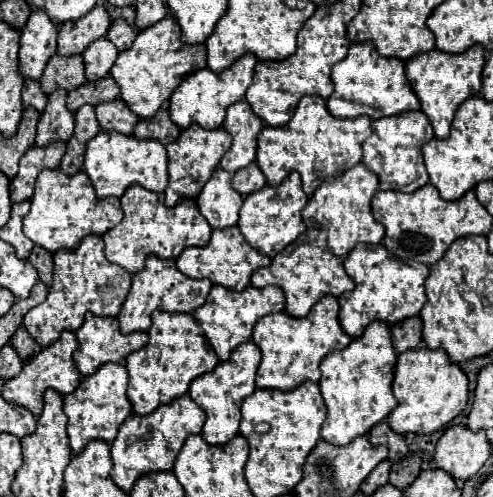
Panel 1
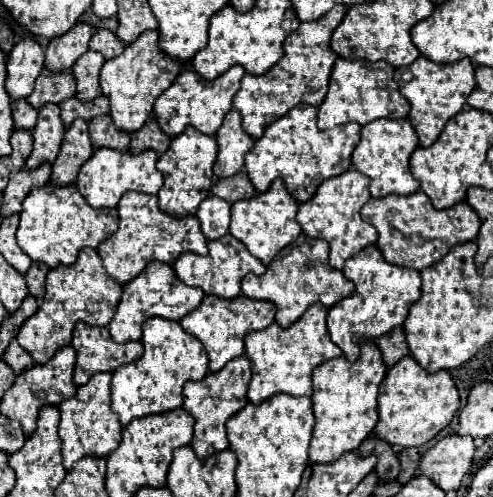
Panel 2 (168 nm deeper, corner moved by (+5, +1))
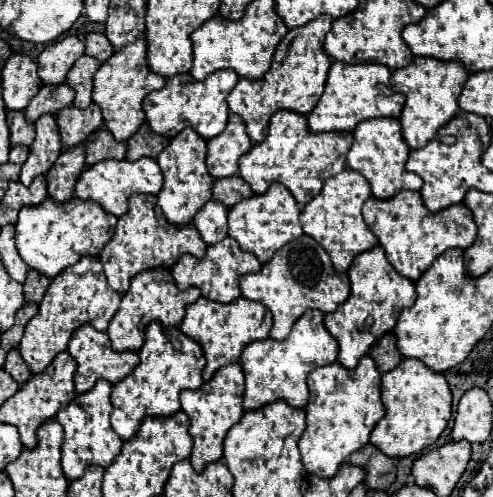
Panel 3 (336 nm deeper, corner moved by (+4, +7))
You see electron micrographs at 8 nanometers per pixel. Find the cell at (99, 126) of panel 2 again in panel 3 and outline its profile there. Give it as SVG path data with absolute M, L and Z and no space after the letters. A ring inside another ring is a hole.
M98 129L88 137L84 151L86 151L86 165L90 167L102 159L124 159L126 143L118 143L106 129Z

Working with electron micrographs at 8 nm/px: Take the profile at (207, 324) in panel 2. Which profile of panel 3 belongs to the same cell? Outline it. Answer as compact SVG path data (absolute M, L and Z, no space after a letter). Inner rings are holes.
M244 297L232 301L232 303L216 303L210 299L198 299L194 305L188 305L186 317L180 325L180 331L200 343L204 357L206 357L206 367L204 367L204 381L210 381L210 377L228 363L238 363L242 349L252 343L252 341L262 341L268 337L272 325L272 313L262 305L248 301Z

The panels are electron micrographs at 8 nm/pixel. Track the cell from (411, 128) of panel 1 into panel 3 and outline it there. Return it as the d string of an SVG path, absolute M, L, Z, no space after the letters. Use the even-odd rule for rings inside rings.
M370 119L358 123L358 127L354 129L354 145L346 155L346 167L366 177L366 181L372 187L372 195L376 199L390 199L404 189L420 191L422 187L422 179L404 169L408 153L410 149L402 139L402 129L398 119Z

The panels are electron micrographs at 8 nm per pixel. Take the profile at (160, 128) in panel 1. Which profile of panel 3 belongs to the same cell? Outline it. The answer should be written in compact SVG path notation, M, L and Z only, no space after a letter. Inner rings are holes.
M144 123L128 141L128 153L126 153L126 159L128 161L136 161L140 157L150 157L150 159L156 159L158 153L168 145L168 139L166 137L160 137L156 133L150 131L150 127Z

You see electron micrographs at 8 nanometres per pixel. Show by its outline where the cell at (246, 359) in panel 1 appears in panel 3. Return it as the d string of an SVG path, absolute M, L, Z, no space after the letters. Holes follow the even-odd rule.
M230 363L230 365L224 365L222 369L218 369L218 373L214 373L214 377L208 383L204 383L200 389L180 393L182 411L190 419L188 433L192 435L192 441L194 441L190 463L198 473L202 473L202 469L208 463L222 459L224 437L226 437L228 429L234 423L238 423L240 417L244 415L242 393L244 393L244 373L238 363Z

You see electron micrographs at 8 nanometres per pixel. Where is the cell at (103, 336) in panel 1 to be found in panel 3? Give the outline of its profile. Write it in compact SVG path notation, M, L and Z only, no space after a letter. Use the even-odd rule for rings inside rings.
M82 325L80 329L74 331L70 343L68 343L68 353L72 355L72 359L78 363L78 369L74 373L74 389L76 393L86 393L90 391L96 381L104 379L108 383L118 383L122 377L128 377L134 367L138 365L138 355L132 353L132 351L124 351L124 353L114 353L112 347L110 347L110 339L106 333L100 333L96 331L94 327L90 325Z

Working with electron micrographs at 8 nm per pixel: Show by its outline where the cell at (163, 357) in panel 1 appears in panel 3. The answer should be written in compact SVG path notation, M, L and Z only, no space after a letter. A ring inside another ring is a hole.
M158 321L150 323L146 329L146 341L138 355L140 363L134 373L112 387L112 429L120 435L122 441L134 437L140 421L144 421L146 417L170 417L178 413L180 391L200 389L204 383L204 353L200 345L194 345L194 341L178 329L164 329Z

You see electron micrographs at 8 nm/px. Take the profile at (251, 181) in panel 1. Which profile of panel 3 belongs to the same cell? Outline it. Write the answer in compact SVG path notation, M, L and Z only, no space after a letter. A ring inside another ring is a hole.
M238 175L228 177L228 179L216 179L212 187L212 199L226 205L228 209L232 209L238 201L248 199L250 195L252 195L250 185Z

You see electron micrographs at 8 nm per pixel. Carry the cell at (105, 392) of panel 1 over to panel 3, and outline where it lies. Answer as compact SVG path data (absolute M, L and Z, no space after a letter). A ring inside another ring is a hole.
M102 379L88 393L76 395L74 401L68 407L60 409L56 415L56 421L64 429L62 473L68 481L76 481L78 477L82 477L88 465L98 465L106 469L122 449L122 439L116 435L116 431L110 425L110 413L112 413L110 391L112 391L112 385Z

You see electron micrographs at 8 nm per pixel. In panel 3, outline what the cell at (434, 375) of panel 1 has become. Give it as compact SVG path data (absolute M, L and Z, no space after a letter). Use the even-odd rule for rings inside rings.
M404 359L396 369L382 375L382 403L386 415L374 427L370 443L388 457L418 455L434 445L452 413L452 395L444 375L430 371L418 359Z

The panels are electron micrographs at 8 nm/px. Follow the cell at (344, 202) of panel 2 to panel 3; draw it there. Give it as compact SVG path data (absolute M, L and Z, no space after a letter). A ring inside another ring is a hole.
M344 169L342 173L326 179L320 195L314 197L300 213L300 223L304 233L310 235L314 241L318 241L326 249L338 273L346 273L356 255L378 245L374 233L368 229L368 225L362 219L362 205L370 197L372 193L370 193L368 181L360 173L352 169Z

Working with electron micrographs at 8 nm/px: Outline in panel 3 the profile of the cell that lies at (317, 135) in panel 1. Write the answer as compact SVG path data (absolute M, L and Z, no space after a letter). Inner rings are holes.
M278 111L270 119L268 135L240 157L240 177L256 195L268 191L272 183L282 183L300 205L312 201L328 177L338 175L346 167L346 153L352 147L352 133L310 133L306 117L292 111Z

